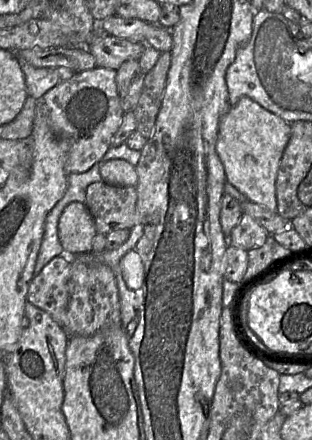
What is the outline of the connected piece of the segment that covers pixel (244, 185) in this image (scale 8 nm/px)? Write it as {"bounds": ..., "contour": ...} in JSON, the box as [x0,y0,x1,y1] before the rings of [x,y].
{"bounds":[216,97,291,212],"contour":[[[242,97],[221,118],[216,152],[224,166],[226,180],[249,201],[277,212],[276,180],[291,125],[248,97]]]}

